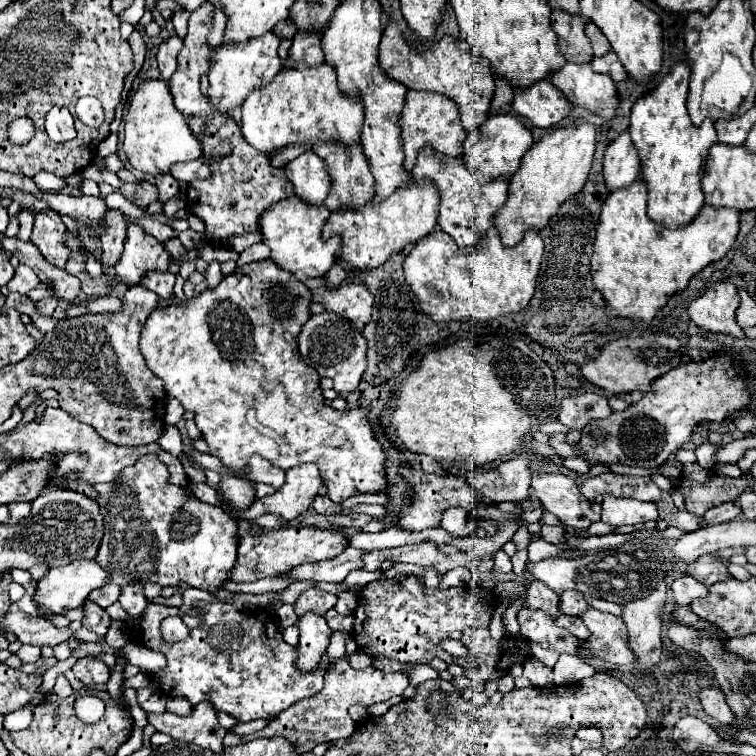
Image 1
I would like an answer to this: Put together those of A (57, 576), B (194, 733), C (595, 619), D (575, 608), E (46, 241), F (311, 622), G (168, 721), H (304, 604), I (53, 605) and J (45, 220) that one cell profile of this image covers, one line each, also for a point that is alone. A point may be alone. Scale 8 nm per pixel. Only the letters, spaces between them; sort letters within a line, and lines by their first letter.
A I
B G
C
D
E J
F
H

